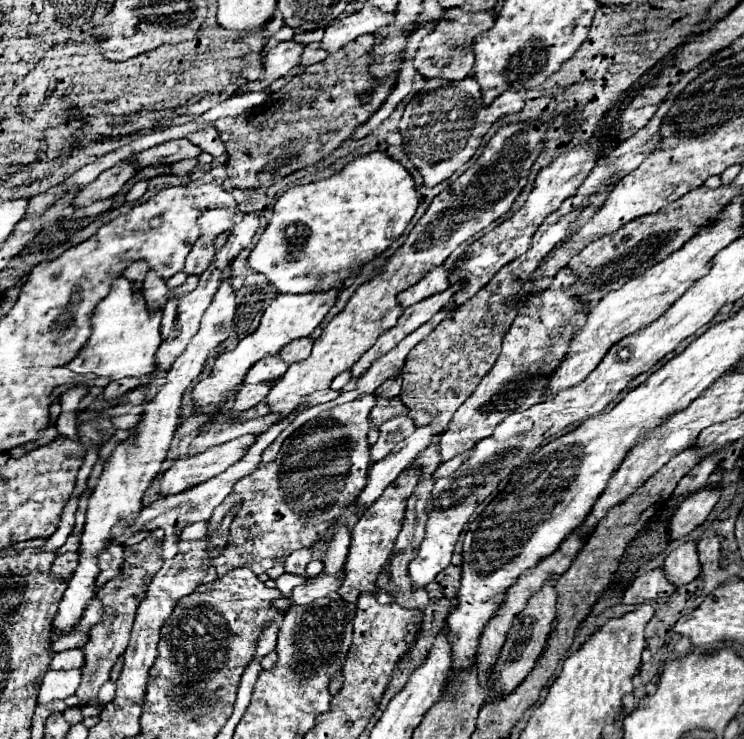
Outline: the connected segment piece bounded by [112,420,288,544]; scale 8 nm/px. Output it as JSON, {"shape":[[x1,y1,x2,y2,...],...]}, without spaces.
{"shape":[[280,420,278,424,274,424,272,428,268,428,266,432,258,434,258,436,256,436,256,442,246,450,246,454,244,454,238,462,234,462,228,470,220,472,218,476,214,476,214,478,210,478,210,480,206,480,206,482,200,482,200,484,196,484,196,486,192,486,192,488,188,488,188,490,184,490,184,492,178,492,178,494,172,494,172,496,162,496,162,498,154,500,152,504,142,506,140,512,138,512,138,516,136,516,136,520,132,520,132,524,118,522,118,524,112,528,112,538,114,538,116,542,124,544,130,536,134,536,134,534,138,534,138,532,150,532,150,530,154,530,154,528,164,528,164,530,170,532,170,530,174,530,176,526,178,526,178,532,180,532,186,524,200,522,200,520,210,520,214,508,232,492,234,484,236,484,240,478,252,474,252,472,258,468,258,464,262,462,262,452,276,440,276,436,286,428,286,424,288,424,286,420]]}

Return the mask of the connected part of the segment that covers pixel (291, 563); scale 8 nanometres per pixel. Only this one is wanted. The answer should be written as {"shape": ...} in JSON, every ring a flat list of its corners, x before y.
{"shape":[[312,548,294,550,294,552,286,558,286,572,304,574,304,572,306,572,306,564,308,564,310,560,312,560]]}

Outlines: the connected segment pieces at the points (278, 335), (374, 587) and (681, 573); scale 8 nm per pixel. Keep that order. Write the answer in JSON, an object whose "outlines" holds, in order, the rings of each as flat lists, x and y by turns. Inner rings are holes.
{"outlines":[[[330,288,328,292,316,292,316,294,314,292,310,292,310,294,278,294,266,308,266,312,260,320,260,326,250,336,242,338,234,350,220,354,212,368,212,374,194,386,192,398,196,402,196,410,208,412,208,406,220,402,224,394,228,394,234,386,238,386,244,380,248,368,262,356,276,354,284,344,288,344,294,338,310,336,314,332,314,328,324,320,328,310,334,306,338,292,340,292,340,288]],[[414,466,404,468,400,472,400,476,392,484,388,484,388,488,382,492,382,496,376,502,372,502,372,506,368,506,366,512,358,518,358,522,352,530,352,544,350,544,346,568,344,568,344,582,338,590,338,594,342,596,344,602,356,604,360,594,370,592,380,604,384,604,384,606,392,604,392,598,388,596,388,592,378,586,378,576,384,572,384,566,390,560,392,546,394,546,396,536,402,528,402,520,404,520,404,512,406,512,406,500,414,492,418,476,420,476,418,468,414,468]],[[688,540,688,542,680,544,676,550,672,550,666,556,664,572,674,586,682,586,682,584,692,582,700,574,700,560,698,560,696,542]]]}

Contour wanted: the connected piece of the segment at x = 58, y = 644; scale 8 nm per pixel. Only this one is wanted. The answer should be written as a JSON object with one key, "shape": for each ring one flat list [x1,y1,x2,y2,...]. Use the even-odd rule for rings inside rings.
{"shape":[[76,632,76,634,68,634,68,636,58,636,52,640,52,652,62,652,62,650,70,650,70,648,78,648,84,646,88,640,88,636]]}

